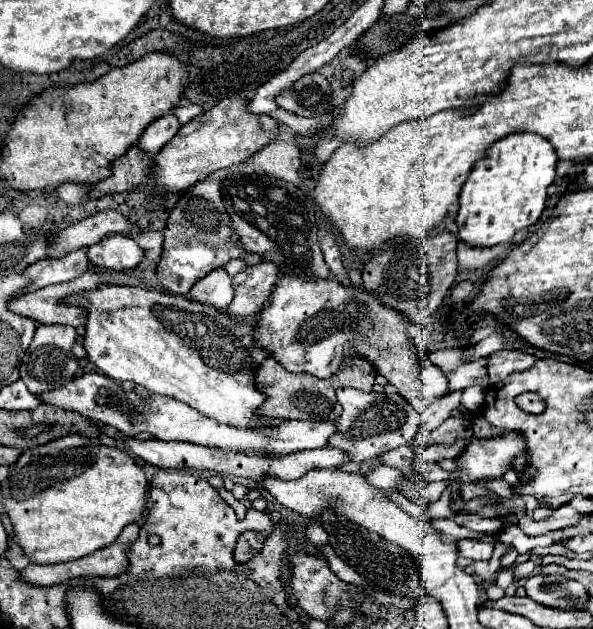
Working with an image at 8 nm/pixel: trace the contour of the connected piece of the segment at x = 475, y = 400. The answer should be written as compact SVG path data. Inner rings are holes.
M476 384L476 386L468 386L462 392L462 406L468 410L478 410L484 404L484 386Z

